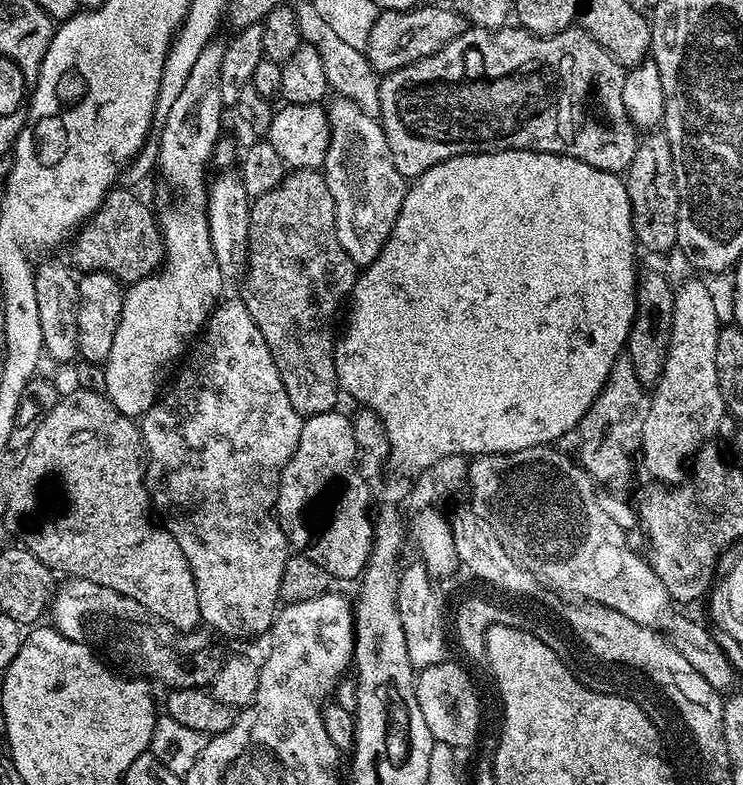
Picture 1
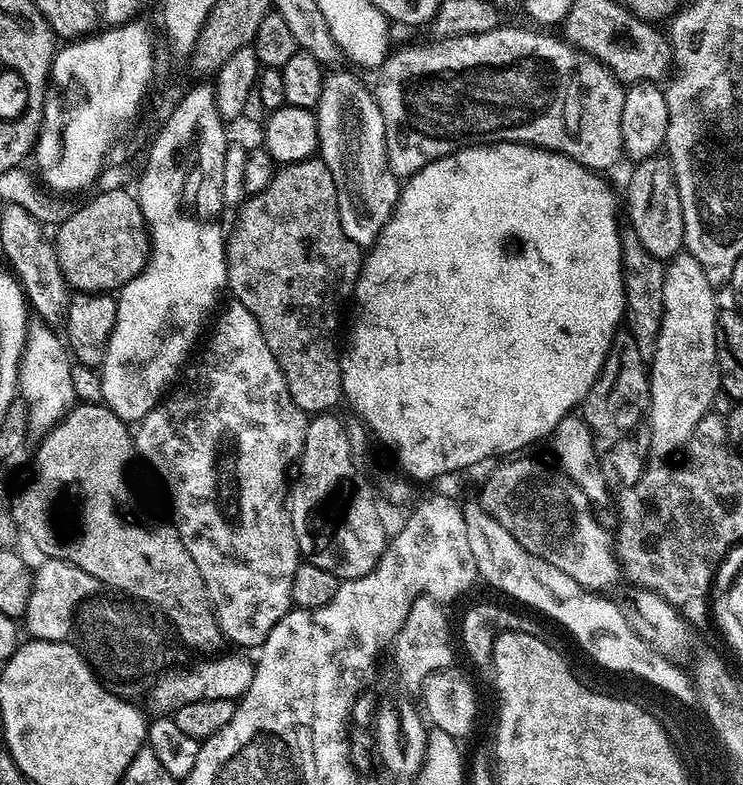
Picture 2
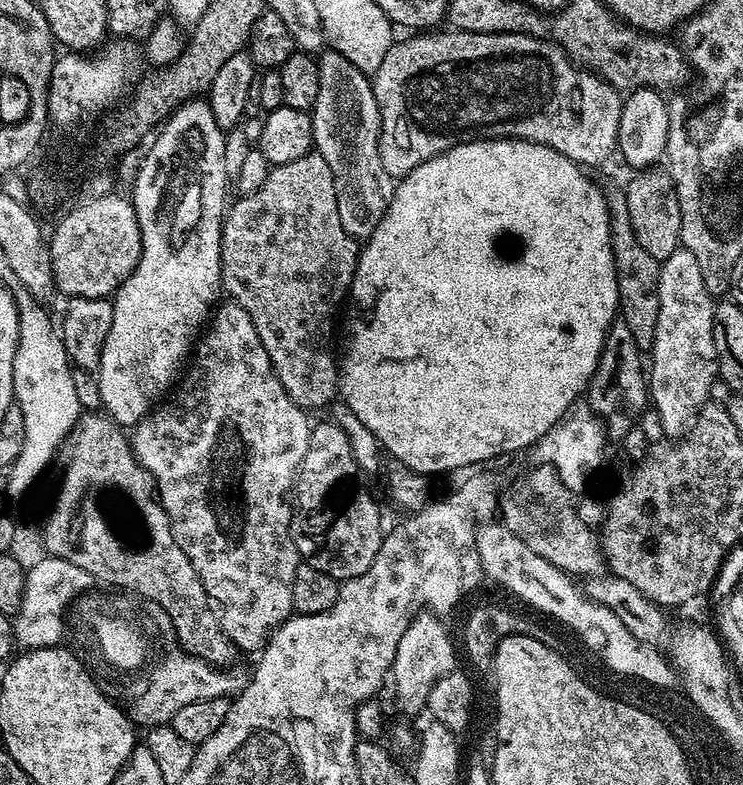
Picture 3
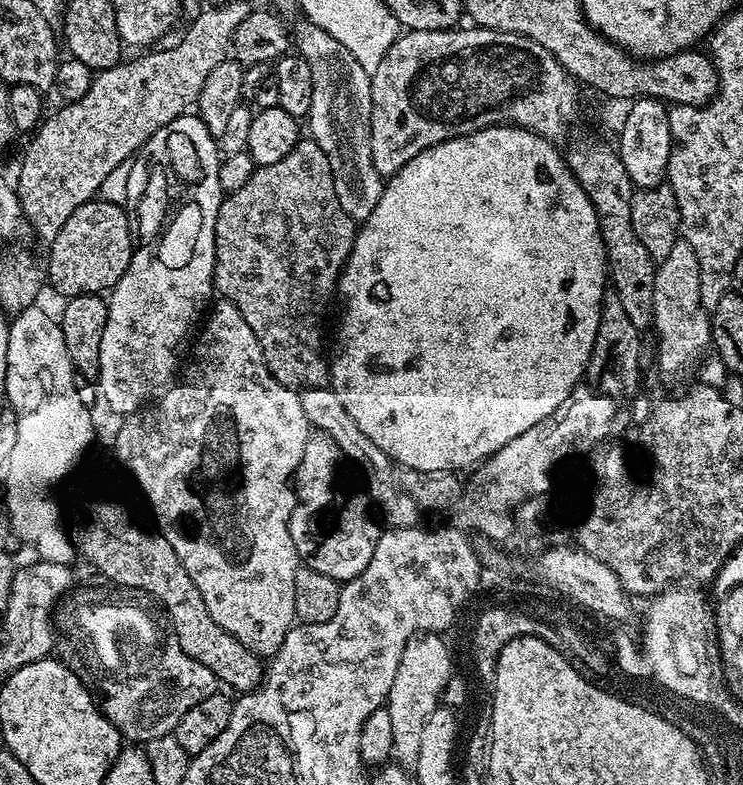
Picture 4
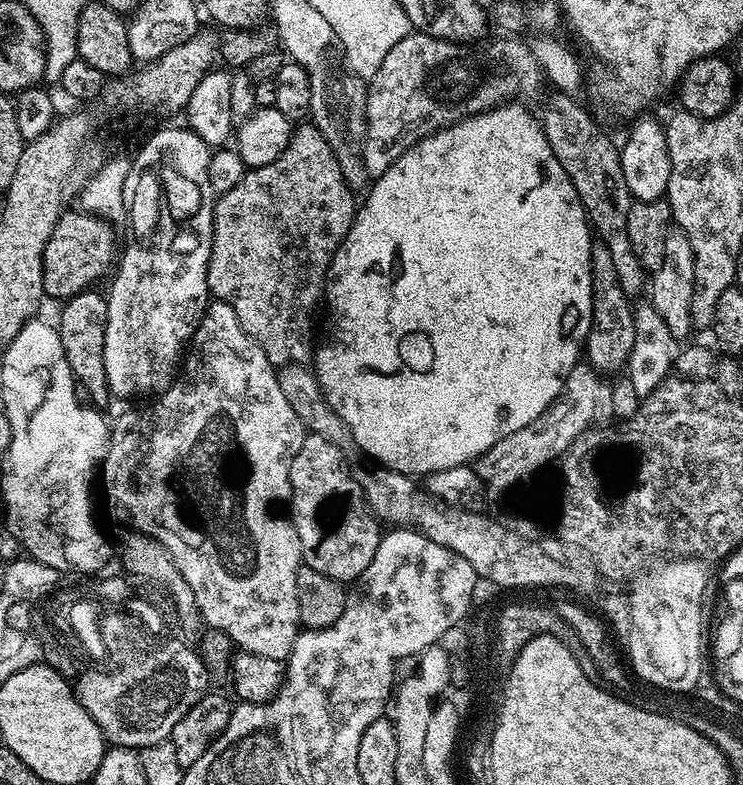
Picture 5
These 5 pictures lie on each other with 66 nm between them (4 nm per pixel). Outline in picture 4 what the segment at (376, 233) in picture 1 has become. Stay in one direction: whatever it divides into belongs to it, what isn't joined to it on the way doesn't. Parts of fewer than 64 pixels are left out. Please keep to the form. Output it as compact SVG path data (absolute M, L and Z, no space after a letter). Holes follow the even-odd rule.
M303 22L297 28L294 28L294 44L296 40L295 51L302 58L306 58L307 65L310 66L310 75L314 81L314 98L310 101L310 114L306 117L306 128L310 131L310 138L314 142L318 142L318 146L322 146L322 154L326 154L326 158L330 162L330 170L334 178L334 194L338 194L338 202L342 206L342 210L346 210L346 214L350 219L357 222L363 222L366 218L370 218L370 214L374 214L374 206L378 206L378 198L382 198L382 190L386 183L385 177L378 174L378 170L374 170L374 157L370 154L370 126L372 125L372 77L369 72L362 70L362 66L358 62L358 58L354 58L354 54L350 54L350 50L346 50L346 46L342 46L342 42L338 42L338 38L330 38L330 34L326 34L326 30L322 30L311 22Z

